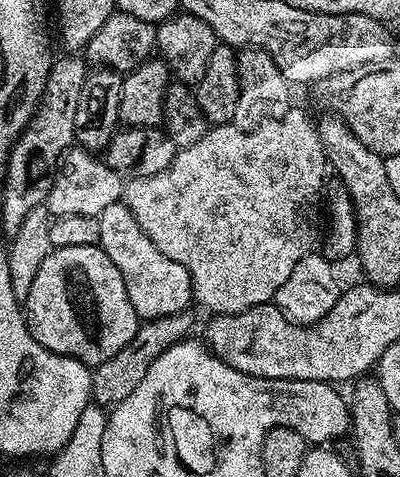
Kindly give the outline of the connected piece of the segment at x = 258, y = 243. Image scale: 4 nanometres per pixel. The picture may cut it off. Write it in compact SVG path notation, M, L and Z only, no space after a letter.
M295 108L289 109L287 113L278 118L269 118L261 122L253 130L244 130L239 124L216 124L209 129L208 133L202 136L194 144L177 149L176 158L170 164L168 170L158 172L154 176L145 178L129 177L124 183L122 201L130 208L130 212L138 220L142 232L154 240L154 244L170 260L178 260L186 272L190 272L192 281L192 292L197 303L201 302L206 309L212 310L213 315L237 314L243 310L249 310L255 306L262 306L271 303L276 297L278 288L286 284L290 272L294 272L294 264L302 260L313 249L312 241L316 238L316 217L322 214L322 195L325 193L324 169L329 169L328 155L320 139L320 131L306 115Z

